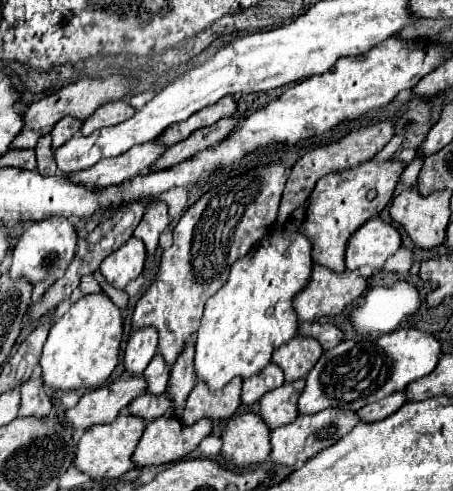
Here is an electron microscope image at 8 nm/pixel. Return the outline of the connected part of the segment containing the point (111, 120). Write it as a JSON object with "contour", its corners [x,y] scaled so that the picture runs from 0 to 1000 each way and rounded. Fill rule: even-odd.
{"contour":[[[263,202],[254,210],[232,210],[205,234],[196,234],[183,246],[179,271],[183,275],[201,275],[205,267],[214,267],[223,259],[245,259],[245,255],[258,255],[258,251],[285,242],[294,230],[298,230],[298,222],[280,206],[272,206],[272,202]]]}

